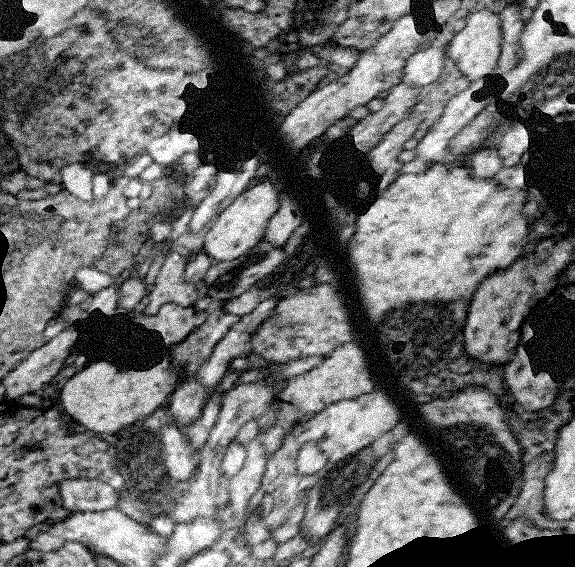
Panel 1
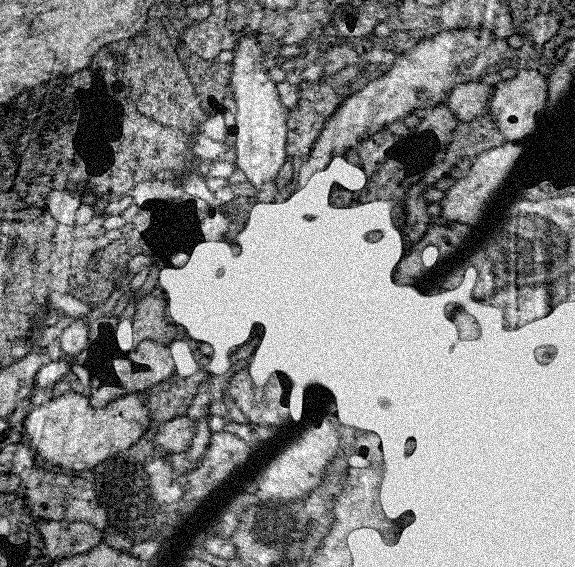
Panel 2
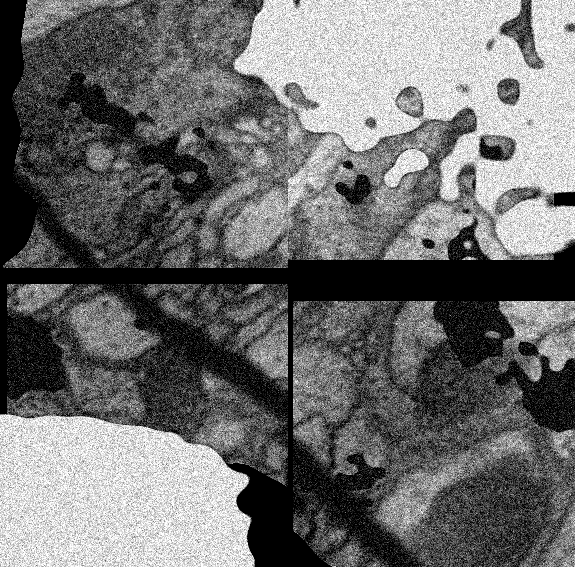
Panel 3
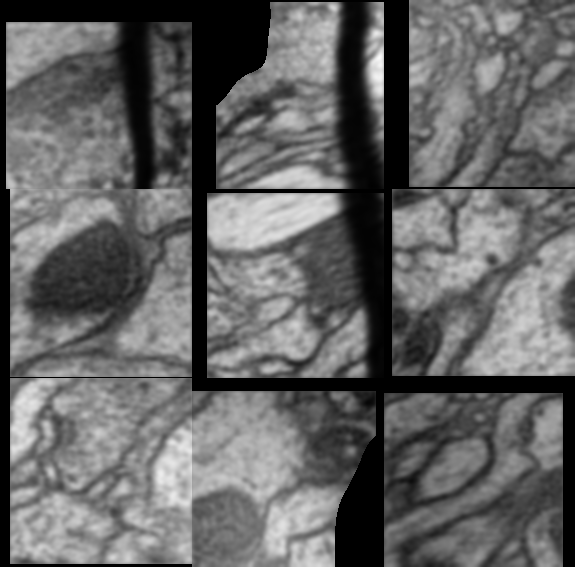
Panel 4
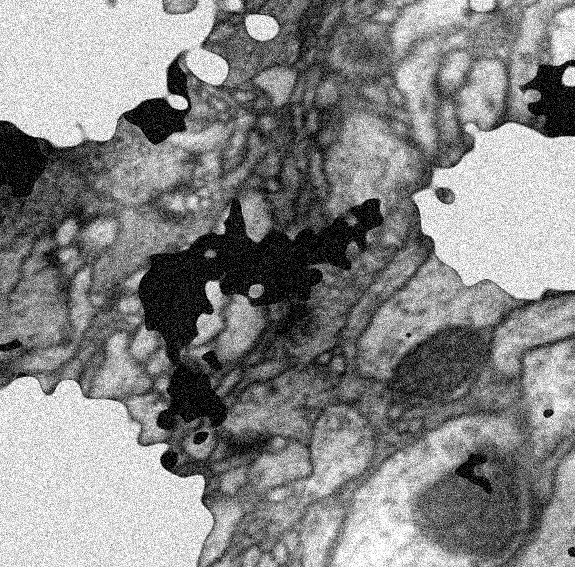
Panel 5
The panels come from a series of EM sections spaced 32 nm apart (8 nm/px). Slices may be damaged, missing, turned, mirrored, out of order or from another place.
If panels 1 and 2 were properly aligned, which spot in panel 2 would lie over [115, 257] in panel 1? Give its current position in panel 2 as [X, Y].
[92, 284]

